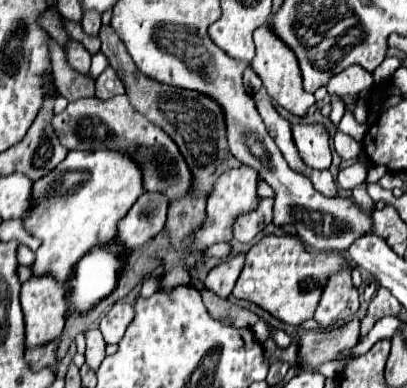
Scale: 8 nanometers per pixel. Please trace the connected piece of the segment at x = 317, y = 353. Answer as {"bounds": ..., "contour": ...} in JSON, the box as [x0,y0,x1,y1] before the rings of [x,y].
{"bounds":[298,319,360,371],"contour":[[[350,319],[342,327],[326,329],[326,331],[306,331],[298,337],[298,361],[302,371],[312,371],[336,359],[342,351],[352,349],[360,339],[360,319]]]}

